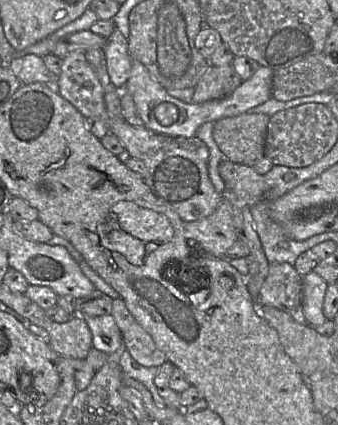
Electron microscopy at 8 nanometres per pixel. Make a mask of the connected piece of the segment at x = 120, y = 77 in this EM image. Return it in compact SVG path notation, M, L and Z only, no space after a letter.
M115 29L106 38L106 44L102 50L106 58L107 71L112 84L117 88L124 87L133 67L133 60L128 52L126 37Z

